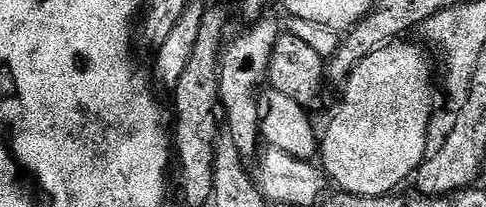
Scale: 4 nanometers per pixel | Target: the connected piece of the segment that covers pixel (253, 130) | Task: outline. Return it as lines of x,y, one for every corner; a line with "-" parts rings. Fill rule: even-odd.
263,16
250,26
230,47
225,47
224,53
220,58
220,71
222,75
218,78
218,94
220,99
220,110
226,113
226,130
230,133
229,145
237,150
243,156
249,156
254,149
257,148
258,142
260,146
260,139
262,138
262,127
258,120
258,102
256,101
256,94
254,98
254,89
257,88
261,82
267,77
270,69
270,58
274,55
274,45
278,43
280,37
280,29
278,30
278,22
271,16

